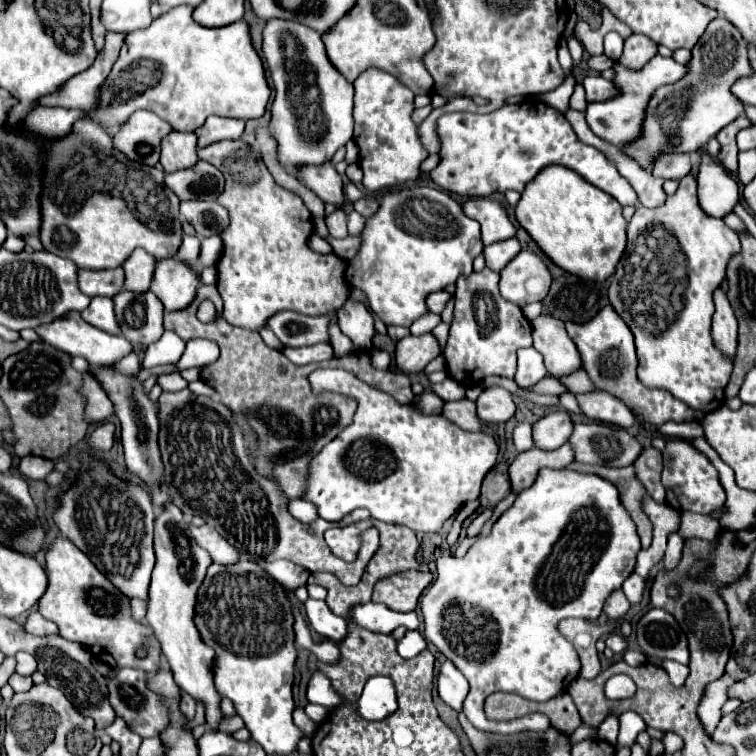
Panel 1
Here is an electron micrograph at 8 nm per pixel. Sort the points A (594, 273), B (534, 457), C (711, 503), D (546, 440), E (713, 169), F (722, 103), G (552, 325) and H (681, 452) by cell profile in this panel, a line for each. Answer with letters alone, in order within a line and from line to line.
A
B
C H
D
E
F
G

